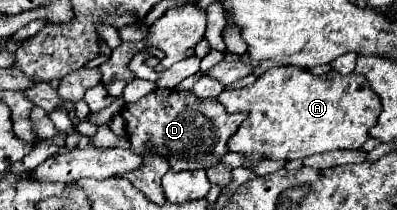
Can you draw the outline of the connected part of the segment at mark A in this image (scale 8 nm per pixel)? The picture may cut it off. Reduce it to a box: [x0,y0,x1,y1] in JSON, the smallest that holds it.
[218,65,380,169]

